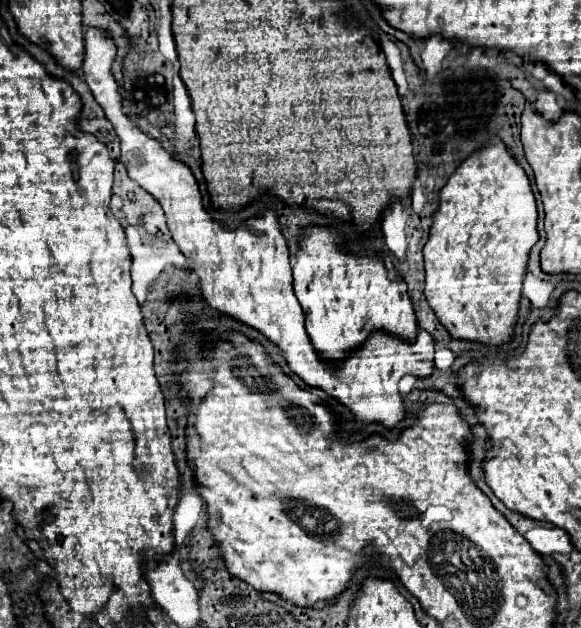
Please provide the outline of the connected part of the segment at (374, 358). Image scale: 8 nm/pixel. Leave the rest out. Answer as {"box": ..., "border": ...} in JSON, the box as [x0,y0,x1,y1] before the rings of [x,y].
{"box":[85,27,435,427],"border":[[[89,27],[85,31],[85,81],[121,139],[121,161],[127,167],[129,177],[163,205],[169,231],[181,253],[191,259],[191,269],[201,279],[201,293],[207,305],[259,329],[269,341],[281,347],[293,373],[297,373],[307,385],[321,387],[327,395],[347,405],[359,423],[381,421],[387,427],[395,427],[405,417],[397,383],[407,373],[417,377],[431,375],[435,353],[433,337],[421,327],[417,329],[415,341],[401,341],[401,337],[389,337],[381,331],[369,333],[365,343],[361,343],[361,349],[353,349],[341,365],[325,365],[305,333],[305,317],[293,293],[289,249],[279,229],[277,213],[265,209],[261,215],[249,217],[235,229],[215,221],[203,205],[199,183],[189,165],[175,159],[163,147],[161,139],[149,137],[139,127],[137,117],[123,113],[123,97],[113,75],[115,57],[117,45],[113,37],[105,29]]]}

